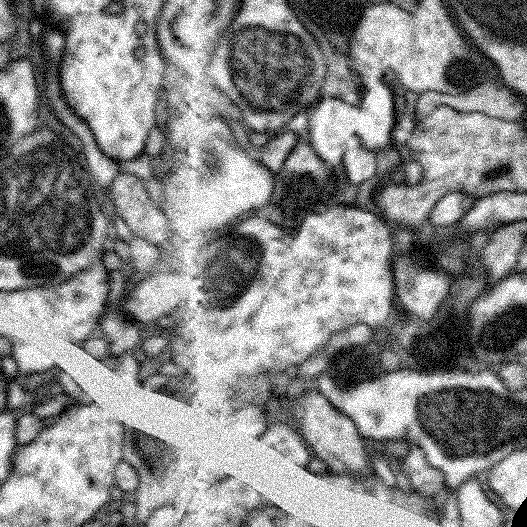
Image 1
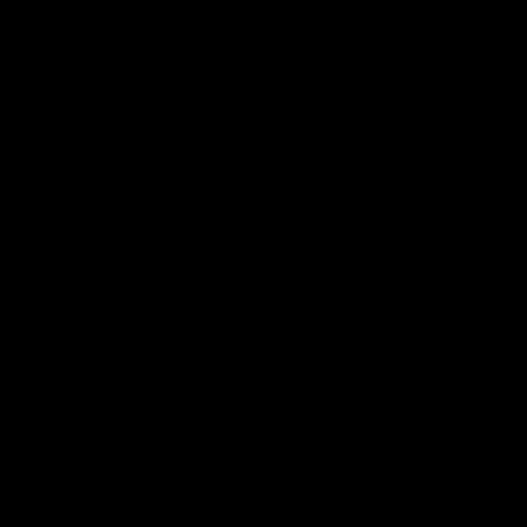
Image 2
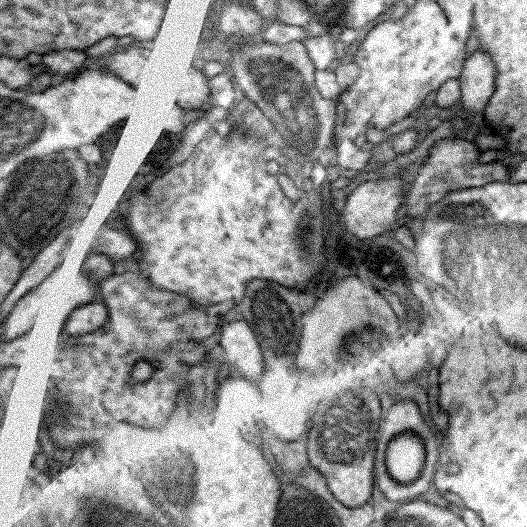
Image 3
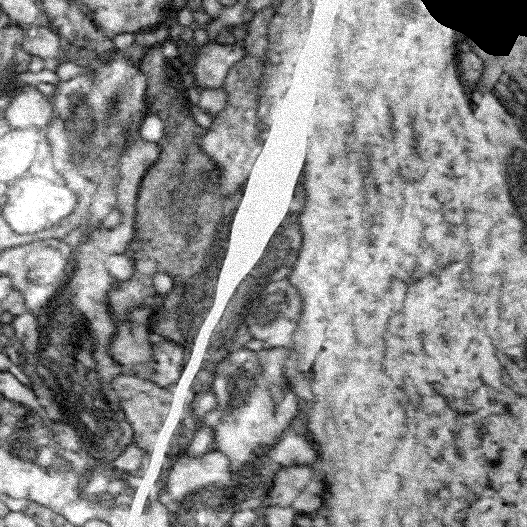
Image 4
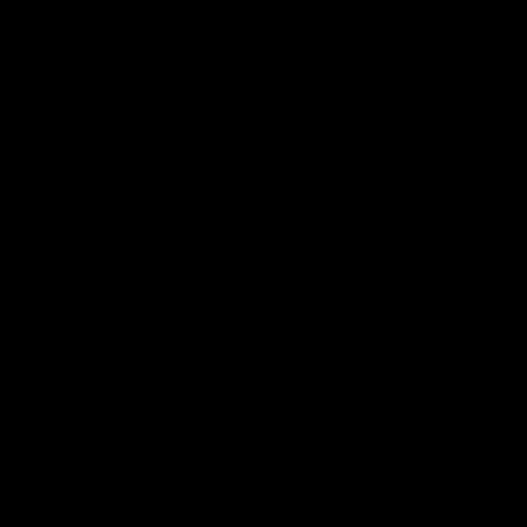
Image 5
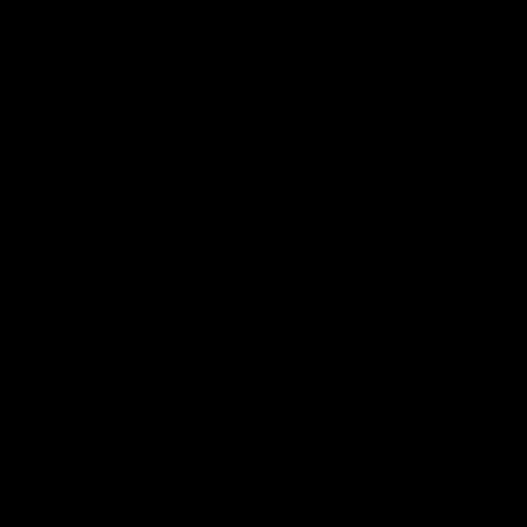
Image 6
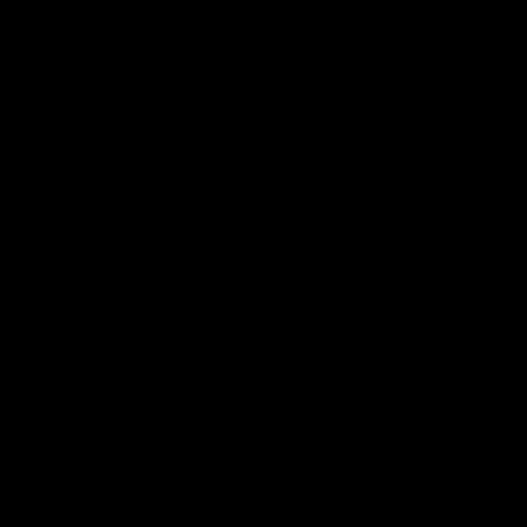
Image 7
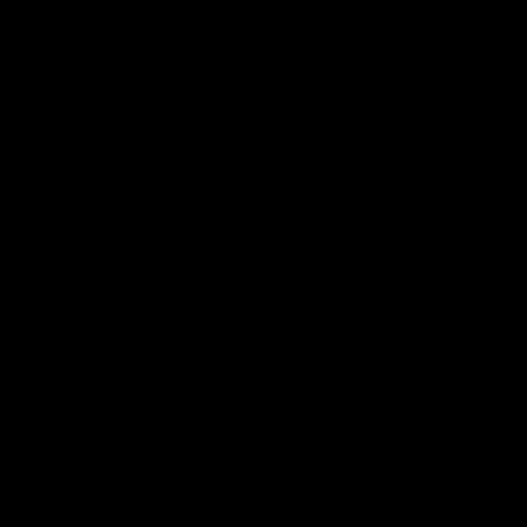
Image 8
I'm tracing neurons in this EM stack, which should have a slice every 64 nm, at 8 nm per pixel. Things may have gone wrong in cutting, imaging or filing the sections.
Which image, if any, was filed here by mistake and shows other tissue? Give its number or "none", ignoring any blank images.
4

